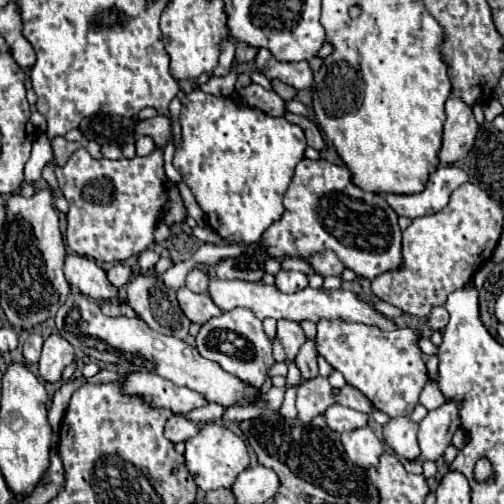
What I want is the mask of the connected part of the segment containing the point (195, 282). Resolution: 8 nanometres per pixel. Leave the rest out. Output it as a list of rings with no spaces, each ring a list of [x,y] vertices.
[[[193,268],[187,278],[185,278],[185,286],[193,292],[205,294],[207,292],[207,278],[205,278],[205,270],[203,268]]]

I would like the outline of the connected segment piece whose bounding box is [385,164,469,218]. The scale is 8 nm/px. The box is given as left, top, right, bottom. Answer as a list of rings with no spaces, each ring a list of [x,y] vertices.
[[[439,166],[425,188],[417,194],[385,194],[387,204],[397,212],[397,216],[419,218],[425,214],[435,214],[447,206],[449,196],[461,184],[469,182],[469,174],[459,166]]]

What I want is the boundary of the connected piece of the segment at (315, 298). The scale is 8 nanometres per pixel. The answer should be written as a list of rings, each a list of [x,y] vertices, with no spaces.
[[[209,274],[207,278],[209,278],[209,296],[221,310],[231,310],[231,308],[243,306],[243,308],[253,310],[259,320],[285,318],[285,320],[295,320],[295,322],[299,322],[299,320],[317,322],[321,318],[329,318],[329,320],[343,318],[347,322],[361,322],[367,326],[379,326],[381,330],[395,330],[397,328],[389,318],[375,312],[371,304],[359,300],[353,292],[347,292],[347,290],[325,290],[325,288],[313,290],[307,286],[295,294],[285,294],[279,288],[275,288],[273,284],[259,284],[259,282],[247,282],[247,280],[219,280],[215,274]]]

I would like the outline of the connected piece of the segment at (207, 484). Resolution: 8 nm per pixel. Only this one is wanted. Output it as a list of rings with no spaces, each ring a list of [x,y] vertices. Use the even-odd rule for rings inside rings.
[[[207,422],[203,426],[203,430],[199,430],[197,436],[193,436],[191,440],[185,442],[185,464],[195,480],[195,484],[201,490],[219,490],[219,488],[231,488],[231,484],[235,482],[235,476],[239,476],[239,472],[249,468],[249,452],[247,452],[247,444],[229,428],[215,424],[215,422]]]

